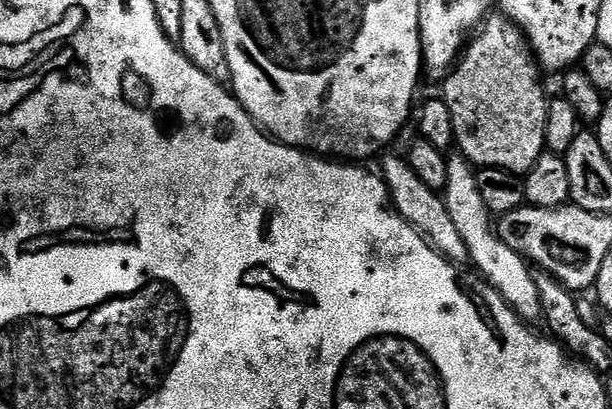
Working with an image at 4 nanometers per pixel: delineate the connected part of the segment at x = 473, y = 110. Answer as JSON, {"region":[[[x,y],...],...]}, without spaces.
{"region":[[[487,18],[477,34],[467,42],[454,65],[454,70],[441,84],[441,94],[452,113],[454,142],[463,159],[478,169],[495,167],[525,177],[546,151],[546,126],[550,104],[548,95],[542,92],[543,76],[540,74],[534,50],[530,47],[530,40],[510,19],[494,18]]]}

